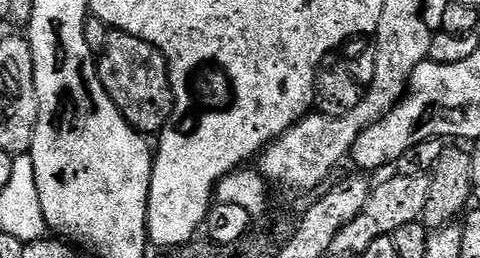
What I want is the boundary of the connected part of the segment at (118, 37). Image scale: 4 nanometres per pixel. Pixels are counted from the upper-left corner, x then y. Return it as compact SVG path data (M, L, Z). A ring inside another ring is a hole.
M109 30L106 49L99 52L96 69L106 93L134 130L152 137L168 124L176 98L170 85L168 63L154 45L125 31Z

